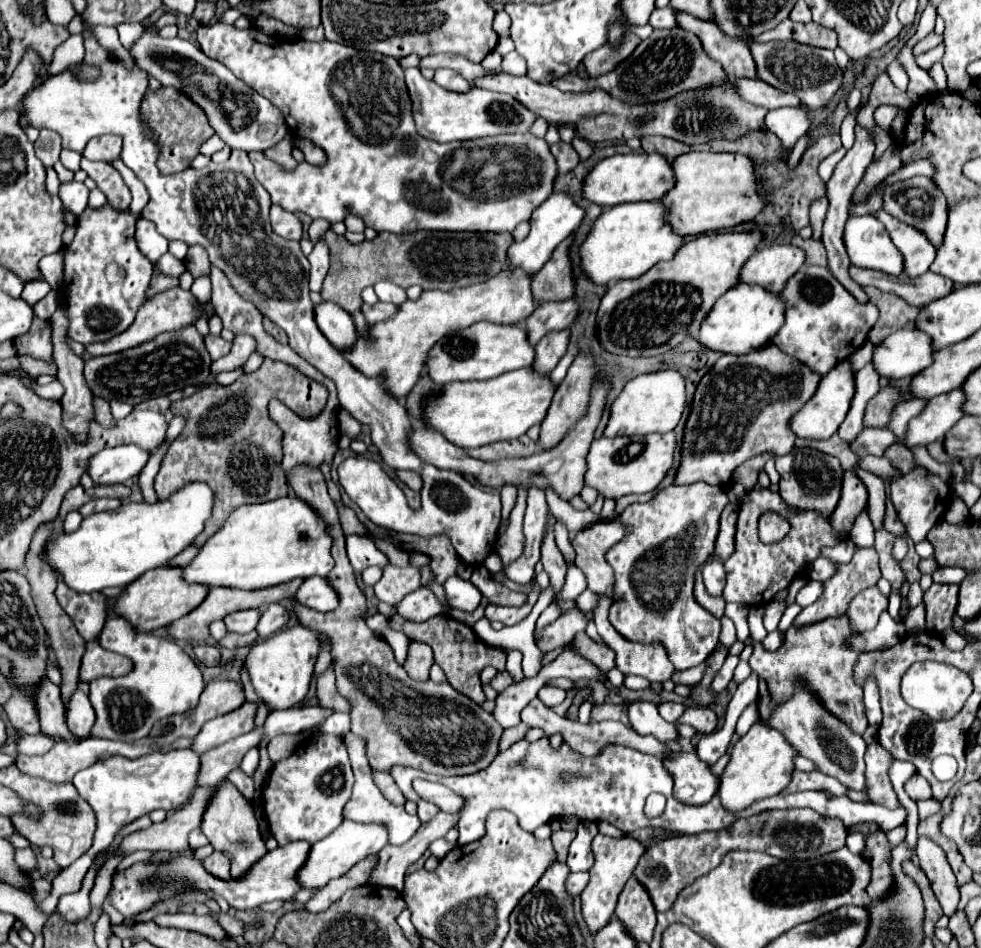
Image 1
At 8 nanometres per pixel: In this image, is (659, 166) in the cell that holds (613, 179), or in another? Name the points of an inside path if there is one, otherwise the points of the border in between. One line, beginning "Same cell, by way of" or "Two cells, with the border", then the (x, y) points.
Same cell, by way of (632, 178)

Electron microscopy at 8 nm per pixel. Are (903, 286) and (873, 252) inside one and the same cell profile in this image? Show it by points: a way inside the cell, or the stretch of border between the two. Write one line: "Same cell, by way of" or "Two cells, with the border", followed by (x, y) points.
Two cells, with the border (851, 264), (855, 265), (856, 267), (861, 267), (864, 269), (883, 271), (888, 275), (893, 275), (896, 277), (903, 275)

